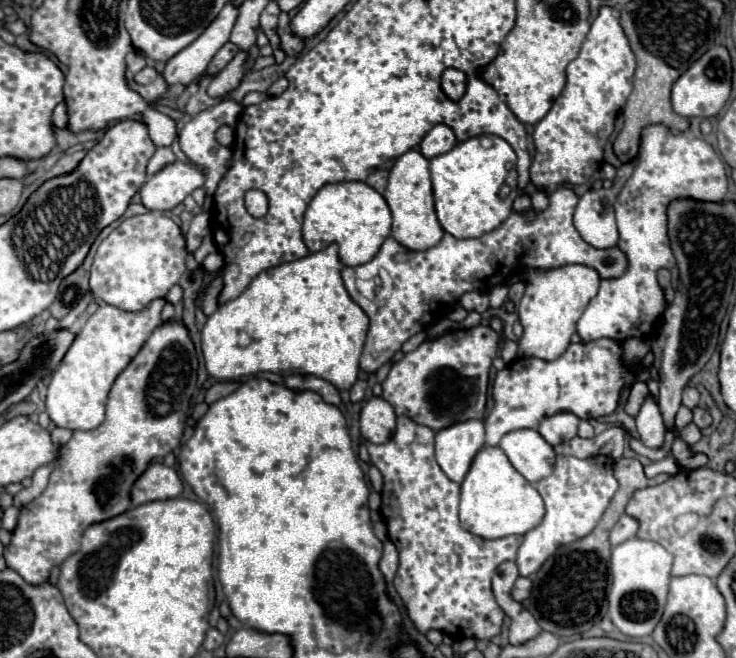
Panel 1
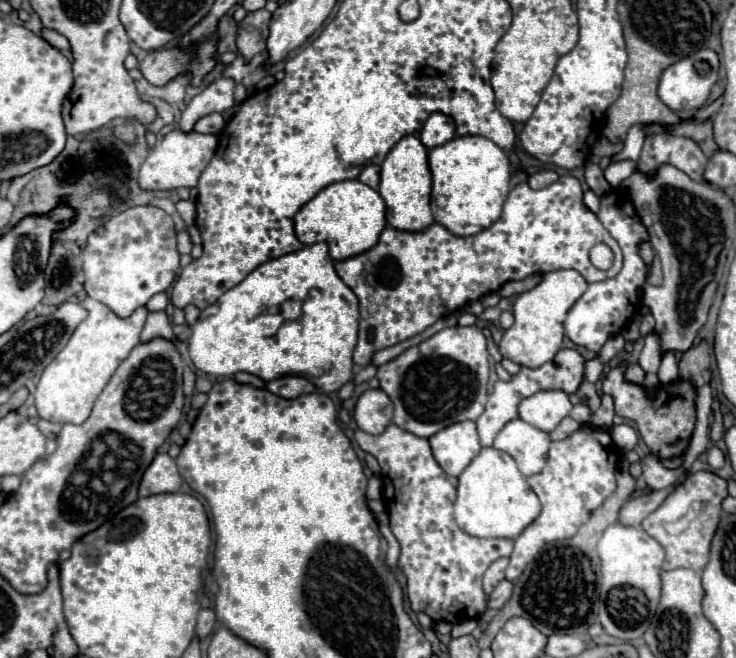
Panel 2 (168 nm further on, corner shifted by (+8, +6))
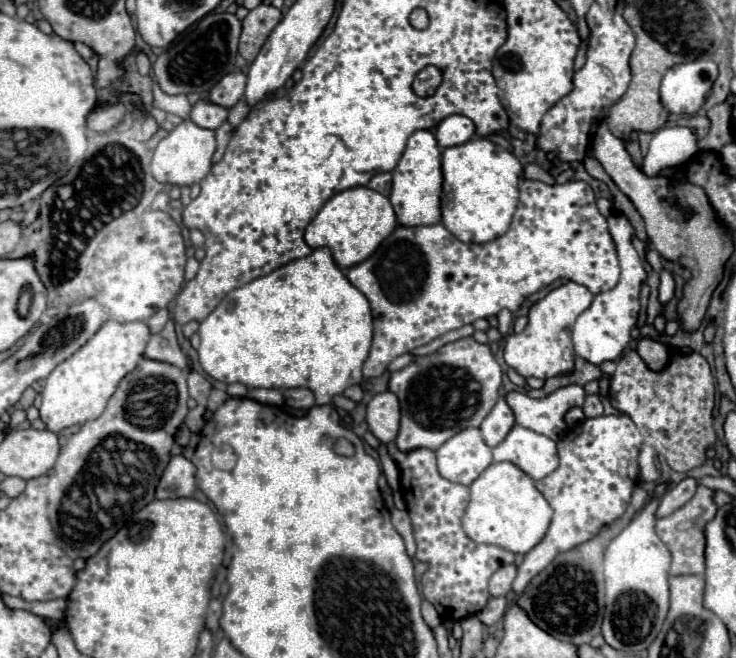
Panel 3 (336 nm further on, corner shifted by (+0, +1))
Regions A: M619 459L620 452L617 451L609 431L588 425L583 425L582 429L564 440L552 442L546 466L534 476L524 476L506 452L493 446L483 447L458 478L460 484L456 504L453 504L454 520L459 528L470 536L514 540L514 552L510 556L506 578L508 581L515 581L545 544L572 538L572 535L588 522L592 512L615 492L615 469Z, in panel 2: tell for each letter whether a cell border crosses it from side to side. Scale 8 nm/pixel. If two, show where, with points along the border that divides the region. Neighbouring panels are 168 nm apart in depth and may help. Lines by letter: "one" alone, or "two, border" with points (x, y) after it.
A: two, border (530, 476), (527, 479), (527, 483), (539, 499), (540, 510), (538, 515), (513, 539)

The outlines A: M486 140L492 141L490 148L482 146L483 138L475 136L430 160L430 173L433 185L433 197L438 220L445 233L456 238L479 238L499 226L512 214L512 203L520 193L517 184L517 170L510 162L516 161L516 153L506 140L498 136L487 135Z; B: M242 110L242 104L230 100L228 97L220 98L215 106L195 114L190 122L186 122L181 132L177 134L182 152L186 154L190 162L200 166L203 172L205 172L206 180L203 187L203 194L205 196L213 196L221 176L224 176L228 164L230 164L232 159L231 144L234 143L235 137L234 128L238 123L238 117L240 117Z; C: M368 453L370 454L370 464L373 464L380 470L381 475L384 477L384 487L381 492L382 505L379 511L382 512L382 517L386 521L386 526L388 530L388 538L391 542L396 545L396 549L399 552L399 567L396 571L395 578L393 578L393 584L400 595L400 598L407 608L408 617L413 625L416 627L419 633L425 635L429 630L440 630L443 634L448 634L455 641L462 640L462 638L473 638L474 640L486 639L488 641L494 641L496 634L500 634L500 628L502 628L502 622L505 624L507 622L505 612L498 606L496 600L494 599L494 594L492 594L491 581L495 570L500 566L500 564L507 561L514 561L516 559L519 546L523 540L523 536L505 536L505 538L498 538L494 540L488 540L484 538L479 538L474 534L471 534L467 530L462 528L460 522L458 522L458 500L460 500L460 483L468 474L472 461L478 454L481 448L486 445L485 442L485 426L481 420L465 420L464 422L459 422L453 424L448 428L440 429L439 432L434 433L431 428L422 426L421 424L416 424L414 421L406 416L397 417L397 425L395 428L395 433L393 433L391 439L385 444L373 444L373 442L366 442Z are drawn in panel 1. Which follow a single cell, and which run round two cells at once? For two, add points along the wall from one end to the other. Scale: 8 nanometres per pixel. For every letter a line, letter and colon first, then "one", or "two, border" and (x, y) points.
A: one
B: two, border (233, 128), (225, 124), (214, 133), (214, 137), (218, 142), (230, 147)
C: two, border (435, 433), (435, 459), (439, 467), (453, 481), (459, 484)

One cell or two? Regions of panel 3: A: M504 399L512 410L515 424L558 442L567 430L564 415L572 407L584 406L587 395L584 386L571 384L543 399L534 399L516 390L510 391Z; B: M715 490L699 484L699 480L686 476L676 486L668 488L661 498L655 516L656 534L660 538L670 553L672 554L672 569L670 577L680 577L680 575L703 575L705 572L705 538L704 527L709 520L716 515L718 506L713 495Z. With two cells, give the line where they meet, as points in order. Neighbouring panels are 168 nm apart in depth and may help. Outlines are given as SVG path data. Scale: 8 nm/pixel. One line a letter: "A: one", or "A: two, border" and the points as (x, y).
A: one
B: two, border (698, 483), (694, 493), (682, 506), (666, 516), (657, 518)

